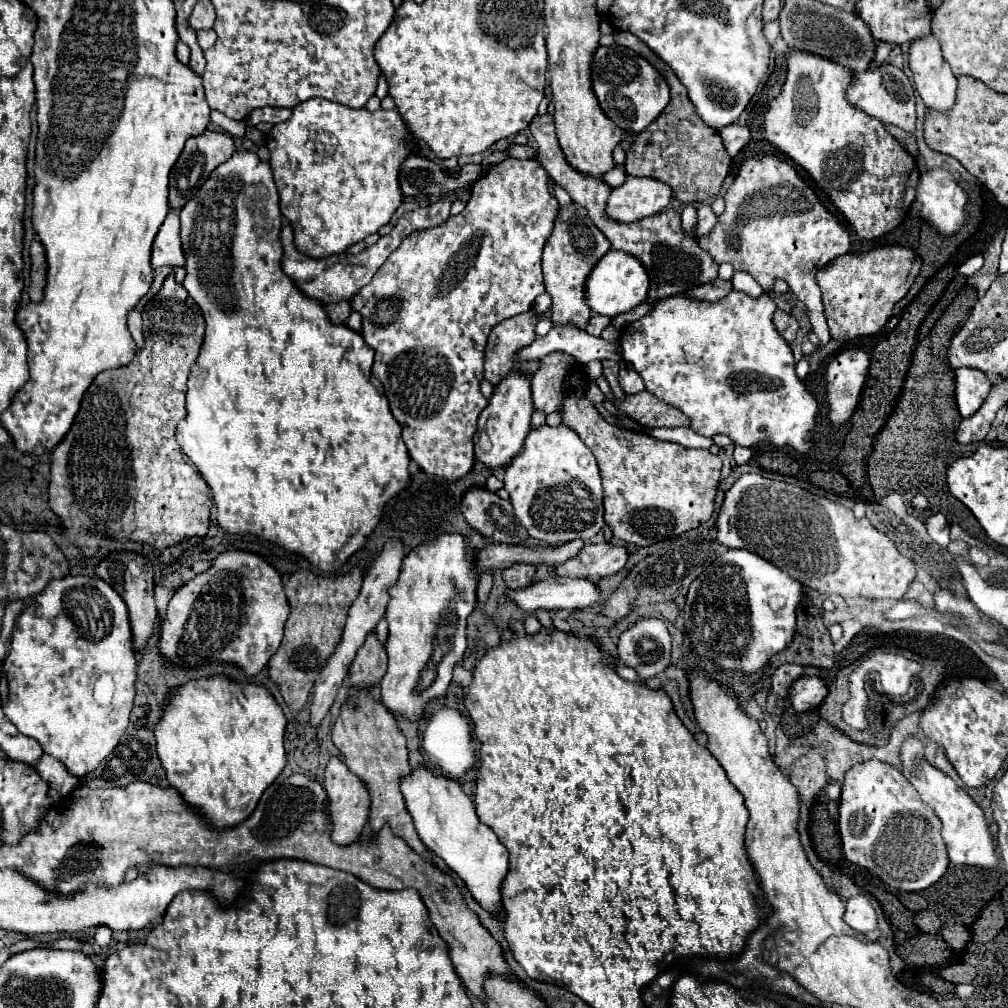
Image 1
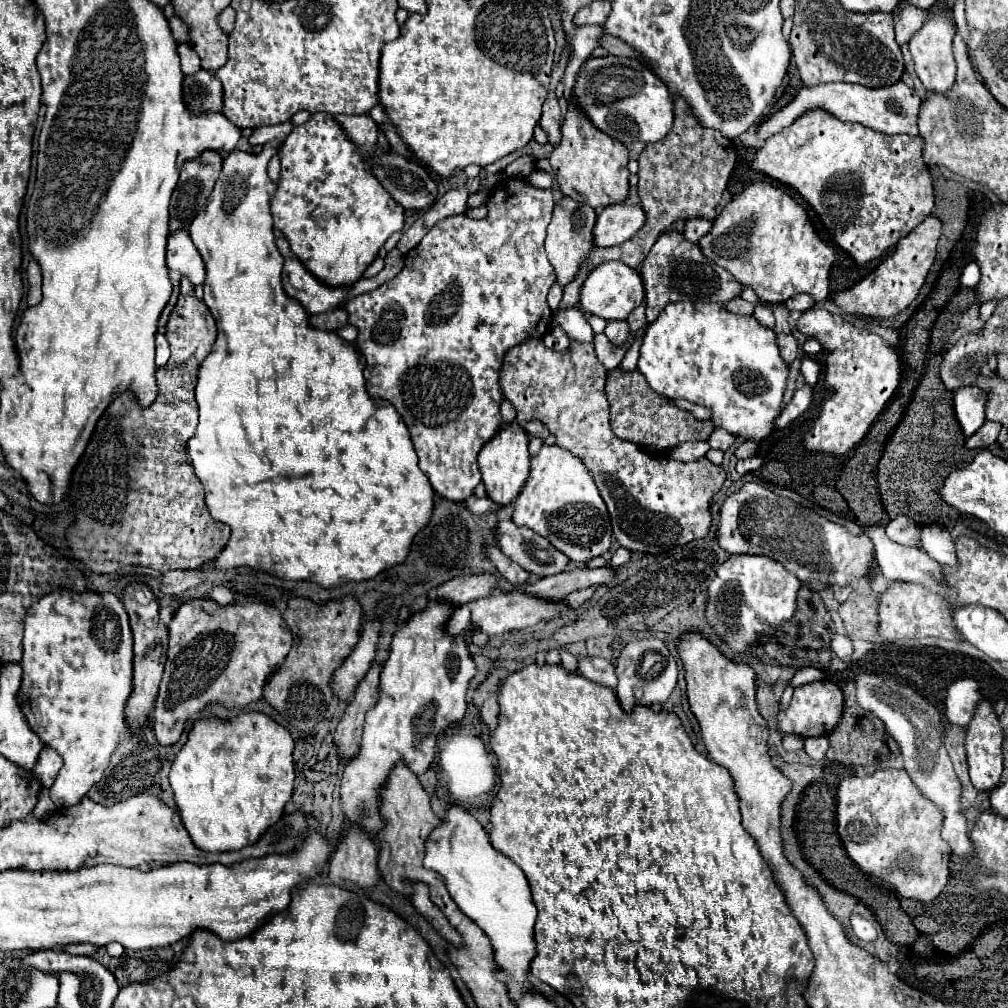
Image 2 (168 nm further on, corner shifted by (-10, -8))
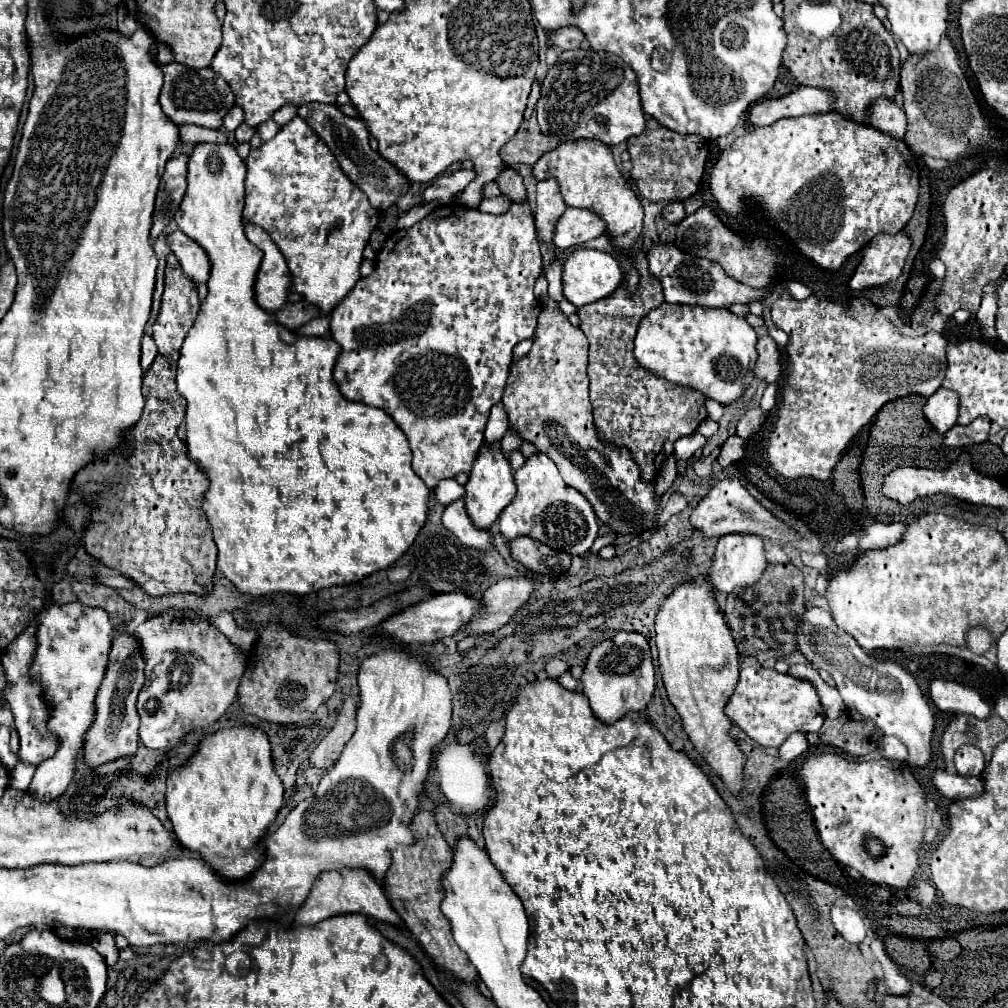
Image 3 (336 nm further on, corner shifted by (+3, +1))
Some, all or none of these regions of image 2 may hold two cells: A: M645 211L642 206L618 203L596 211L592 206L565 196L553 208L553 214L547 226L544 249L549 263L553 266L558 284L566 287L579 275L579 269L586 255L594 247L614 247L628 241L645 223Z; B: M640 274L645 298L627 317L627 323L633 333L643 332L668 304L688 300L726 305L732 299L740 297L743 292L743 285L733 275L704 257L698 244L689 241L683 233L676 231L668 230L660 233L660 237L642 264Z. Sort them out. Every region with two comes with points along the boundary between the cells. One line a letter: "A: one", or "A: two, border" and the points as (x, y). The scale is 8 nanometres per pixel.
A: two, border (597, 211), (591, 230), (592, 243), (595, 246)
B: two, border (645, 297), (645, 311), (646, 325)

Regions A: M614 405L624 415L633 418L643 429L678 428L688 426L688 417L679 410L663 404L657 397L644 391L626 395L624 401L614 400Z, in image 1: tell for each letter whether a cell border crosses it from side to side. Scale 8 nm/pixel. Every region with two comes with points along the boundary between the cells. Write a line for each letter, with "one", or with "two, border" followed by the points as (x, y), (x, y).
A: one

